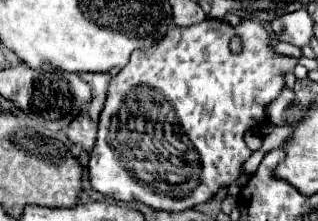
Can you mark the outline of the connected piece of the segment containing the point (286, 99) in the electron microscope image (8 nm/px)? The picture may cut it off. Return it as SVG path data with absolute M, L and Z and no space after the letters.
M284 87L284 91L280 93L280 97L274 99L274 101L268 105L268 109L266 109L270 123L274 123L274 125L286 125L284 113L286 113L288 107L292 105L292 101L294 101L294 91L290 91L288 87Z

